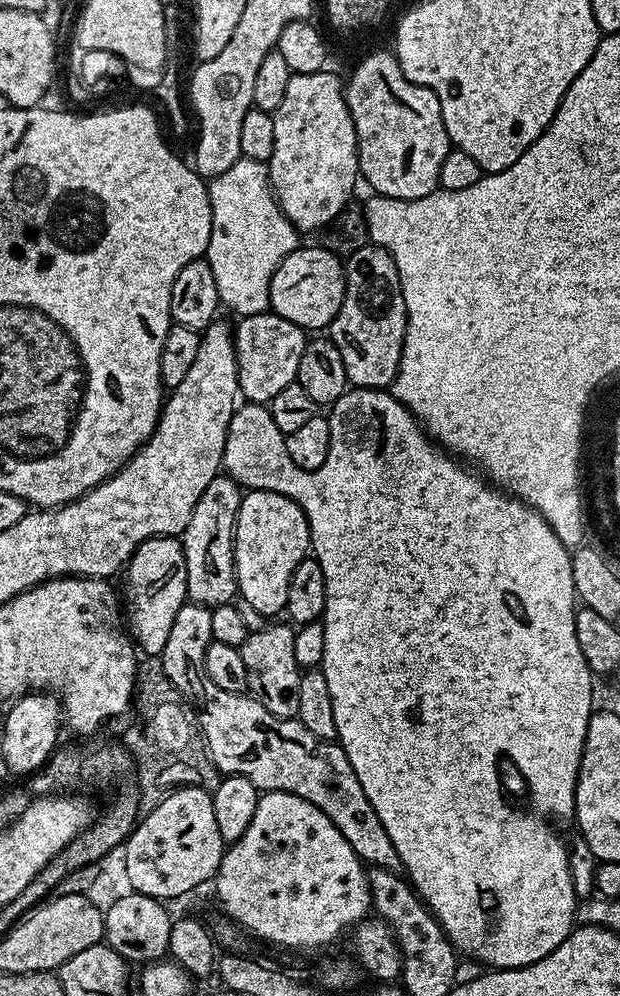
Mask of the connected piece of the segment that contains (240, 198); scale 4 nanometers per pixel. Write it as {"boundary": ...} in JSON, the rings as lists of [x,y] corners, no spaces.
{"boundary":[[[237,159],[236,164],[230,166],[230,170],[211,177],[208,184],[208,197],[212,207],[211,247],[214,252],[216,248],[217,254],[220,255],[220,264],[218,262],[212,264],[219,292],[219,303],[224,308],[233,308],[240,318],[269,311],[268,291],[273,271],[290,253],[296,251],[302,236],[298,229],[285,218],[280,205],[276,203],[265,165],[258,160]]]}

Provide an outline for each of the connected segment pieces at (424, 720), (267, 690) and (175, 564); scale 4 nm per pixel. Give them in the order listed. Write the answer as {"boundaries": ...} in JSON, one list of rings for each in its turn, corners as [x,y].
{"boundaries":[[[[349,387],[348,391],[342,394],[342,398],[338,398],[335,404],[331,405],[329,412],[332,413],[327,413],[326,419],[330,426],[330,450],[326,454],[326,462],[322,466],[315,468],[312,472],[295,466],[289,467],[289,472],[283,472],[282,469],[276,468],[280,464],[280,456],[282,460],[282,448],[279,443],[275,444],[272,441],[274,429],[272,427],[272,417],[269,409],[262,404],[253,404],[251,402],[241,403],[236,411],[233,412],[232,420],[228,424],[228,433],[226,434],[226,442],[224,443],[223,471],[231,476],[233,480],[243,485],[245,489],[259,490],[262,492],[281,492],[284,496],[289,496],[303,510],[304,517],[308,520],[310,548],[314,553],[314,559],[322,566],[322,574],[326,578],[326,606],[324,607],[322,617],[325,630],[325,654],[322,671],[326,678],[326,686],[330,686],[330,698],[334,702],[336,740],[340,747],[343,748],[346,758],[350,762],[350,766],[354,770],[354,774],[366,794],[366,798],[370,798],[370,806],[374,806],[374,814],[378,814],[382,826],[385,827],[386,833],[389,834],[390,841],[393,842],[394,848],[397,850],[403,871],[406,873],[412,888],[415,889],[416,895],[423,900],[429,911],[436,917],[437,923],[441,925],[445,935],[448,936],[448,940],[452,943],[457,953],[463,954],[465,952],[466,955],[473,956],[476,960],[481,960],[484,966],[492,970],[530,966],[534,962],[546,958],[546,954],[550,954],[556,949],[572,932],[574,927],[572,916],[574,920],[578,912],[578,901],[574,894],[574,886],[572,885],[570,870],[568,869],[568,850],[565,841],[560,841],[538,817],[515,816],[508,809],[508,804],[504,801],[503,794],[500,793],[500,776],[496,773],[496,763],[499,762],[500,755],[509,756],[516,763],[517,770],[524,775],[524,780],[528,783],[528,792],[532,795],[532,804],[538,811],[553,812],[556,816],[568,817],[571,817],[575,813],[576,783],[578,782],[578,774],[580,773],[582,750],[586,742],[588,723],[594,711],[594,705],[592,705],[592,680],[594,680],[594,674],[589,670],[586,658],[582,658],[582,646],[578,646],[578,634],[574,630],[574,618],[576,617],[578,599],[574,586],[574,577],[571,573],[572,557],[569,549],[565,548],[563,542],[558,538],[558,534],[554,534],[552,527],[534,509],[528,507],[524,501],[516,499],[515,496],[505,494],[501,489],[489,483],[483,475],[477,474],[471,467],[465,466],[459,459],[449,455],[439,444],[429,439],[422,431],[420,421],[412,415],[410,409],[402,406],[402,402],[398,402],[392,397],[391,391],[378,388]]],[[[288,622],[283,623],[269,623],[262,630],[249,632],[239,649],[242,663],[246,665],[248,692],[264,707],[265,712],[283,720],[291,720],[298,717],[298,686],[302,667],[294,656],[296,633],[293,625]]],[[[155,536],[137,545],[126,565],[124,620],[136,646],[149,657],[163,653],[175,615],[186,602],[186,566],[183,543],[177,537]]]]}

